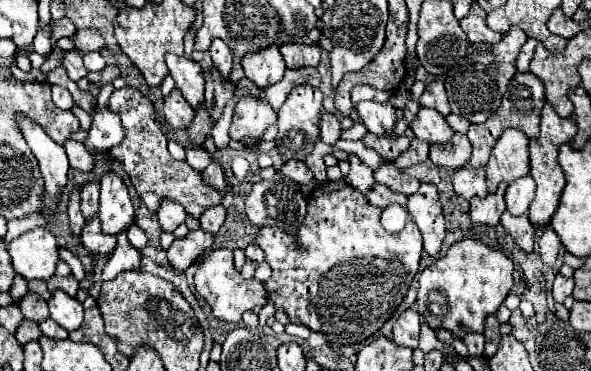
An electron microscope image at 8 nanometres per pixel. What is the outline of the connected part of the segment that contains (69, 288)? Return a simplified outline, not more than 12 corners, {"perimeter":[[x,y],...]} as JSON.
{"perimeter":[[57,263],[55,275],[47,281],[51,293],[63,289],[75,297],[79,283],[69,265]]}

